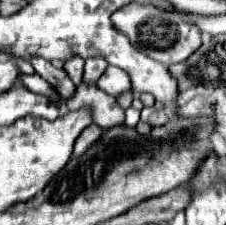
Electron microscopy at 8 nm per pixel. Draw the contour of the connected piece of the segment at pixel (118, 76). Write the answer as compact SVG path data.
M109 65L109 67L105 69L105 73L99 77L97 87L99 87L99 89L103 89L105 93L109 93L109 95L117 97L119 93L129 91L129 77L125 77L125 73L123 73L121 69L117 69L117 67L111 67L111 65Z

